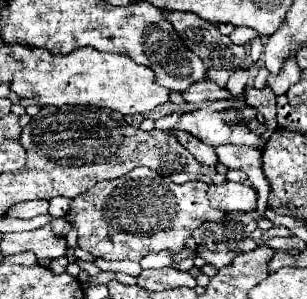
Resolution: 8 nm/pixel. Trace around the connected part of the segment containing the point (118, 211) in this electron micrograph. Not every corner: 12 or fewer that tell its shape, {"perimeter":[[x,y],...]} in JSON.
{"perimeter":[[149,168],[71,204],[79,248],[139,262],[185,248],[211,208],[205,182]]}

